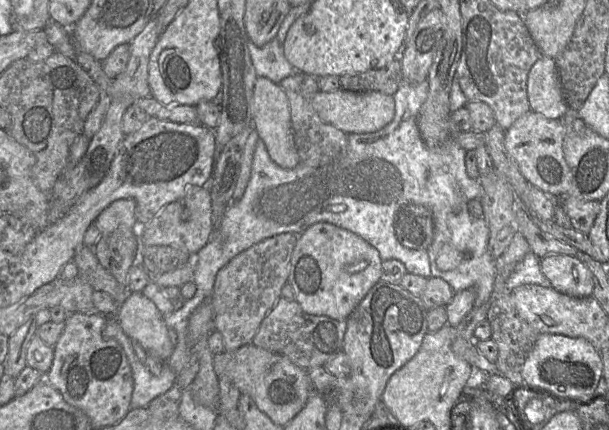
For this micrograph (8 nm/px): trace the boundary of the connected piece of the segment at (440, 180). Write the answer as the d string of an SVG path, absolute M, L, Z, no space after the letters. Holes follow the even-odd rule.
M428 79L424 80L421 83L418 84L410 84L408 82L402 81L399 85L398 90L393 95L394 102L395 102L395 116L393 120L385 126L383 129L374 132L374 133L365 133L365 134L348 134L348 145L345 154L340 157L339 159L333 161L332 163L321 165L321 166L308 166L300 161L300 163L292 168L292 169L284 169L280 166L278 166L269 156L267 149L265 147L265 144L262 140L258 140L255 146L254 154L253 154L253 162L252 162L252 168L251 168L251 176L247 183L245 192L242 196L242 198L236 202L231 202L227 205L224 214L222 216L222 219L220 221L220 224L217 228L215 228L207 243L195 254L192 254L195 256L195 272L192 279L192 282L196 286L195 294L192 298L184 300L182 305L175 310L175 306L172 304L171 300L168 299L163 295L161 292L161 287L157 285L154 281L150 281L142 290L141 292L149 298L157 307L159 312L162 315L162 318L166 324L167 327L170 327L175 330L177 334L177 342L175 344L174 350L172 354L170 355L171 359L177 359L179 357L179 354L182 352L182 355L187 355L187 361L189 358L189 355L191 353L191 345L188 342L188 336L187 336L187 329L188 329L188 320L191 315L191 313L207 298L210 298L215 276L217 272L225 266L232 258L234 258L237 254L240 252L248 249L249 247L253 246L254 244L272 237L274 235L280 234L280 233L286 233L286 232L292 232L295 234L301 234L304 230L306 230L309 226L318 223L318 222L327 222L334 224L338 227L341 227L343 229L349 230L360 237L362 237L364 240L366 240L368 243L370 243L372 246L374 246L379 254L382 261L386 261L389 259L396 259L401 261L405 267L408 273L420 275L426 278L429 277L438 277L446 281L453 291L455 293L461 292L468 288L474 288L476 290L476 299L475 299L475 307L479 307L483 304L486 304L490 302L492 299L492 292L494 287L494 281L495 281L495 275L496 275L496 259L490 254L488 251L488 242L490 238L490 229L488 226L487 221L485 218L475 218L473 217L468 209L468 202L473 199L481 199L482 195L482 186L479 183L477 179L472 179L468 176L465 166L465 155L466 150L463 149L459 144L455 141L454 135L452 139L449 140L448 143L446 143L443 147L443 151L437 151L432 152L430 151L426 145L424 144L423 140L421 139L420 133L418 131L417 127L417 116L419 114L420 108L423 105L423 103L426 101L427 95L428 95ZM406 203L414 203L418 205L423 205L427 207L431 212L433 216L433 224L434 224L434 234L433 234L433 240L429 248L426 250L416 250L416 249L409 249L405 246L403 246L397 239L395 231L394 231L394 218L397 210ZM444 244L450 244L453 247L456 248L459 252L462 253L462 261L460 265L450 271L441 271L437 268L436 265L436 259L438 256L439 251L443 247Z

